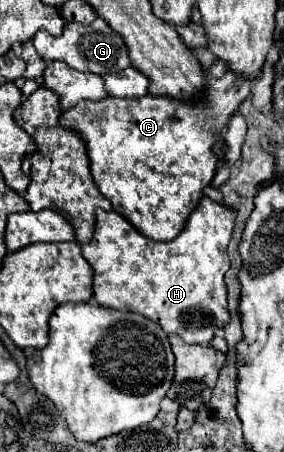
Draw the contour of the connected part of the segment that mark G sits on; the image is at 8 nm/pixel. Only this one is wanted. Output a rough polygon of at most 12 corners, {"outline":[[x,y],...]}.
{"outline":[[100,17],[38,31],[42,59],[104,75],[130,67],[122,37]]}

